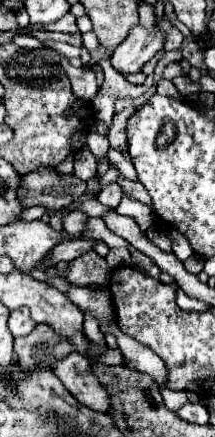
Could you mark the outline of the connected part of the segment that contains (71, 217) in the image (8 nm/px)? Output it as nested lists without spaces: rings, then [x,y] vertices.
[[[70,211],[62,217],[62,229],[70,235],[70,237],[78,237],[86,225],[86,215],[82,211]]]

